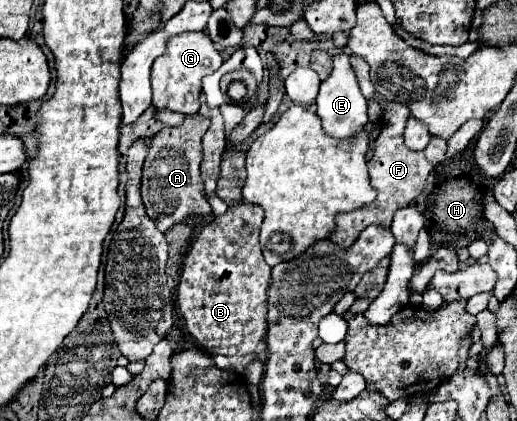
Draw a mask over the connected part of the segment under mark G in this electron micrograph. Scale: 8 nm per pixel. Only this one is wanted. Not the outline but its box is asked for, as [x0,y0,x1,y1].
[151,33,223,115]

